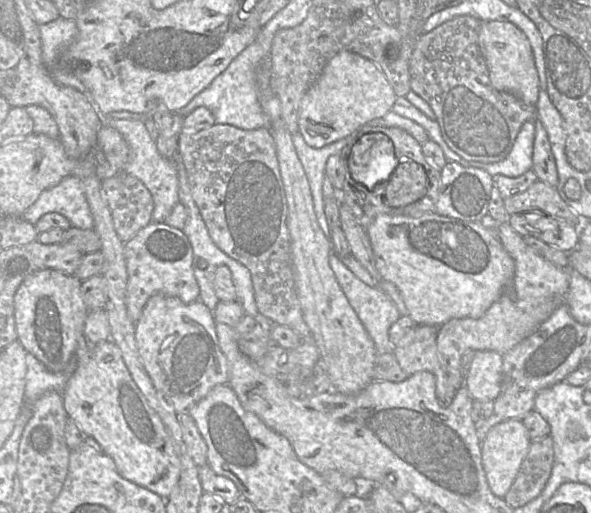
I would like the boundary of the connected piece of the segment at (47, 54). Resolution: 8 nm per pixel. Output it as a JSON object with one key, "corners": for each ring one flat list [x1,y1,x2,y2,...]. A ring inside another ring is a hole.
{"corners":[[59,17,52,22,39,25,39,34,42,60,53,78,58,83,85,94,87,88,78,78,58,68,60,54,77,36,75,21]]}

